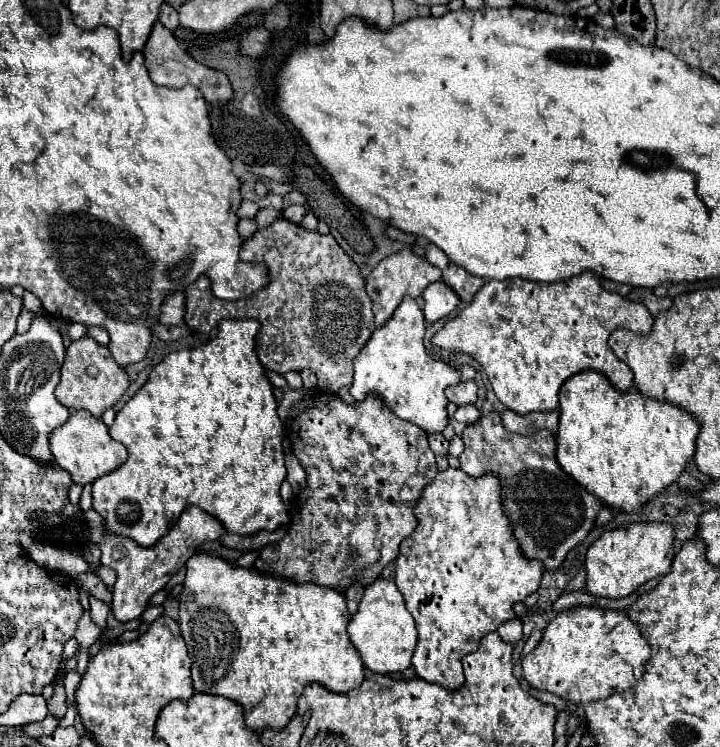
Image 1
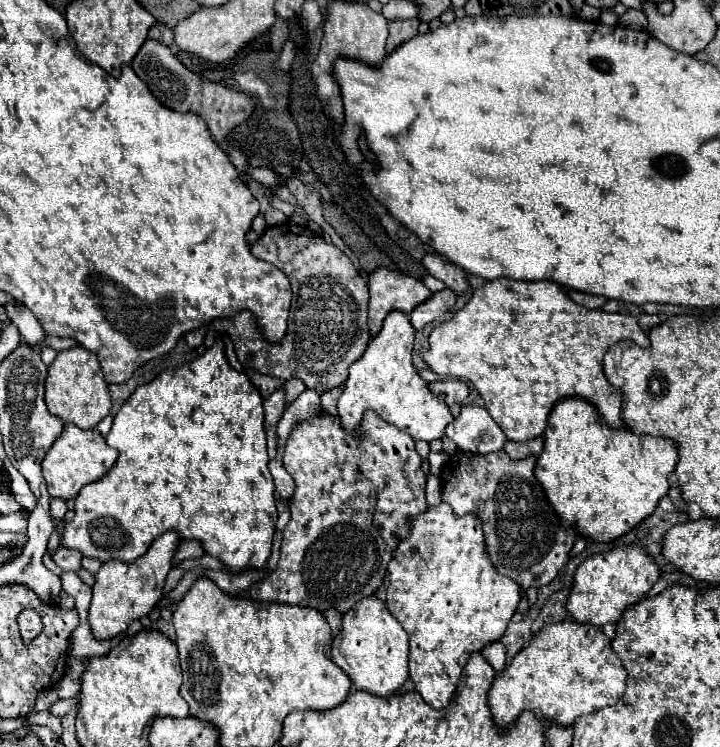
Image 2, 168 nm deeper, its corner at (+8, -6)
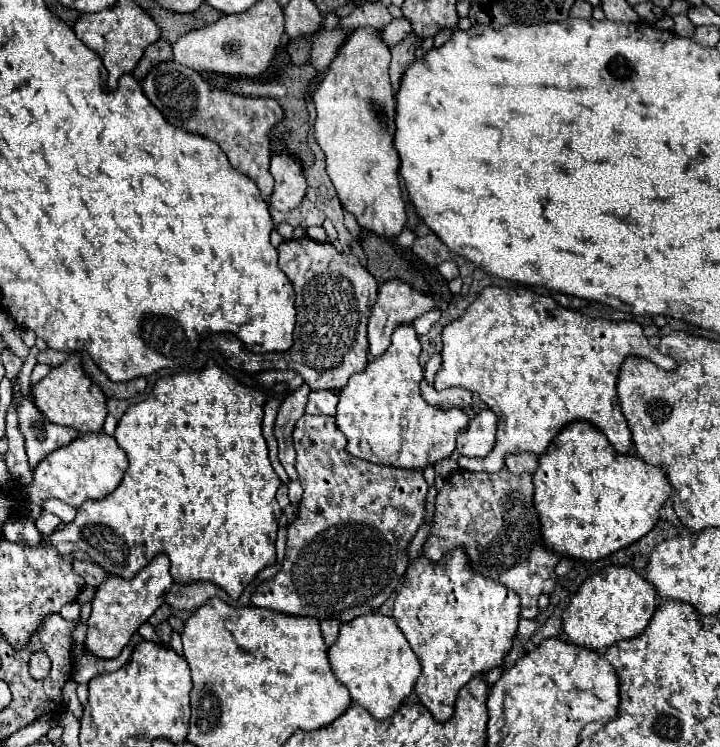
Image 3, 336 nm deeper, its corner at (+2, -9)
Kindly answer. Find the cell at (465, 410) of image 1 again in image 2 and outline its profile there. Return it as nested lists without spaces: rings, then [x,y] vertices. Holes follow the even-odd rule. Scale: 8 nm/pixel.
[[[463,405],[461,415],[449,423],[447,437],[457,445],[457,449],[477,455],[501,451],[507,441],[489,411],[475,405]]]

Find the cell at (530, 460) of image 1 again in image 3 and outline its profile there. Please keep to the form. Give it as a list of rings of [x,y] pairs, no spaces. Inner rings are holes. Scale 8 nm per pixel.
[[[507,466],[493,474],[455,470],[437,494],[435,524],[423,544],[423,554],[433,562],[447,550],[465,546],[475,572],[489,576],[519,594],[523,618],[535,618],[539,614],[539,594],[551,594],[555,590],[555,566],[561,560],[561,554],[555,554],[543,542],[533,492],[531,474],[515,476]]]

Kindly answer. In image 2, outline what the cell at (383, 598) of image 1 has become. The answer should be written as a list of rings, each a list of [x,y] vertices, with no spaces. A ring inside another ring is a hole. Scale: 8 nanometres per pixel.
[[[373,595],[361,603],[355,603],[353,609],[343,615],[341,631],[331,645],[331,659],[349,675],[355,689],[379,697],[389,697],[409,677],[409,639],[405,629],[389,615],[385,603]]]

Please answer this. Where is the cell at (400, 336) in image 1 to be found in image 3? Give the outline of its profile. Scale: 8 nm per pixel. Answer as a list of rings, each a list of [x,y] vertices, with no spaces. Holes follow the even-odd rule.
[[[401,324],[401,326],[397,326],[395,332],[393,332],[391,346],[389,346],[379,358],[371,360],[371,362],[367,364],[367,368],[365,368],[359,376],[353,376],[353,378],[347,382],[347,386],[339,392],[337,426],[339,426],[339,430],[347,436],[347,452],[349,452],[349,454],[353,454],[353,456],[357,456],[357,458],[363,458],[363,460],[367,460],[367,462],[373,462],[373,464],[389,464],[389,466],[395,466],[395,468],[411,468],[411,470],[413,470],[413,468],[425,468],[427,464],[435,464],[437,460],[451,456],[451,452],[455,450],[455,436],[457,436],[457,432],[461,432],[461,430],[467,428],[469,416],[467,416],[463,410],[459,410],[457,406],[451,406],[451,408],[431,406],[431,404],[427,404],[427,402],[421,398],[419,384],[421,384],[421,380],[423,380],[423,368],[421,368],[421,364],[419,364],[419,352],[421,352],[421,344],[419,344],[419,340],[417,340],[415,328],[413,328],[411,324]]]

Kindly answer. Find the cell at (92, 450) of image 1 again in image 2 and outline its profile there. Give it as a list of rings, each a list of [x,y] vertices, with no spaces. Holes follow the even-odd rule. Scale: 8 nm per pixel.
[[[65,425],[65,431],[61,437],[51,445],[49,453],[43,459],[43,477],[47,483],[47,491],[53,499],[75,499],[79,489],[87,483],[93,483],[101,479],[115,463],[117,451],[111,449],[101,433],[93,429],[79,429],[77,425]]]

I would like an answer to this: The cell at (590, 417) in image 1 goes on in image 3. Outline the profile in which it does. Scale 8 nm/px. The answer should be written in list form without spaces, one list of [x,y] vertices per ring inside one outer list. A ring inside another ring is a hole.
[[[587,420],[569,422],[539,458],[539,468],[533,474],[535,508],[543,524],[545,546],[577,560],[601,560],[645,536],[657,522],[659,510],[671,494],[667,472],[661,466],[651,466],[635,454],[619,454],[611,442]]]

